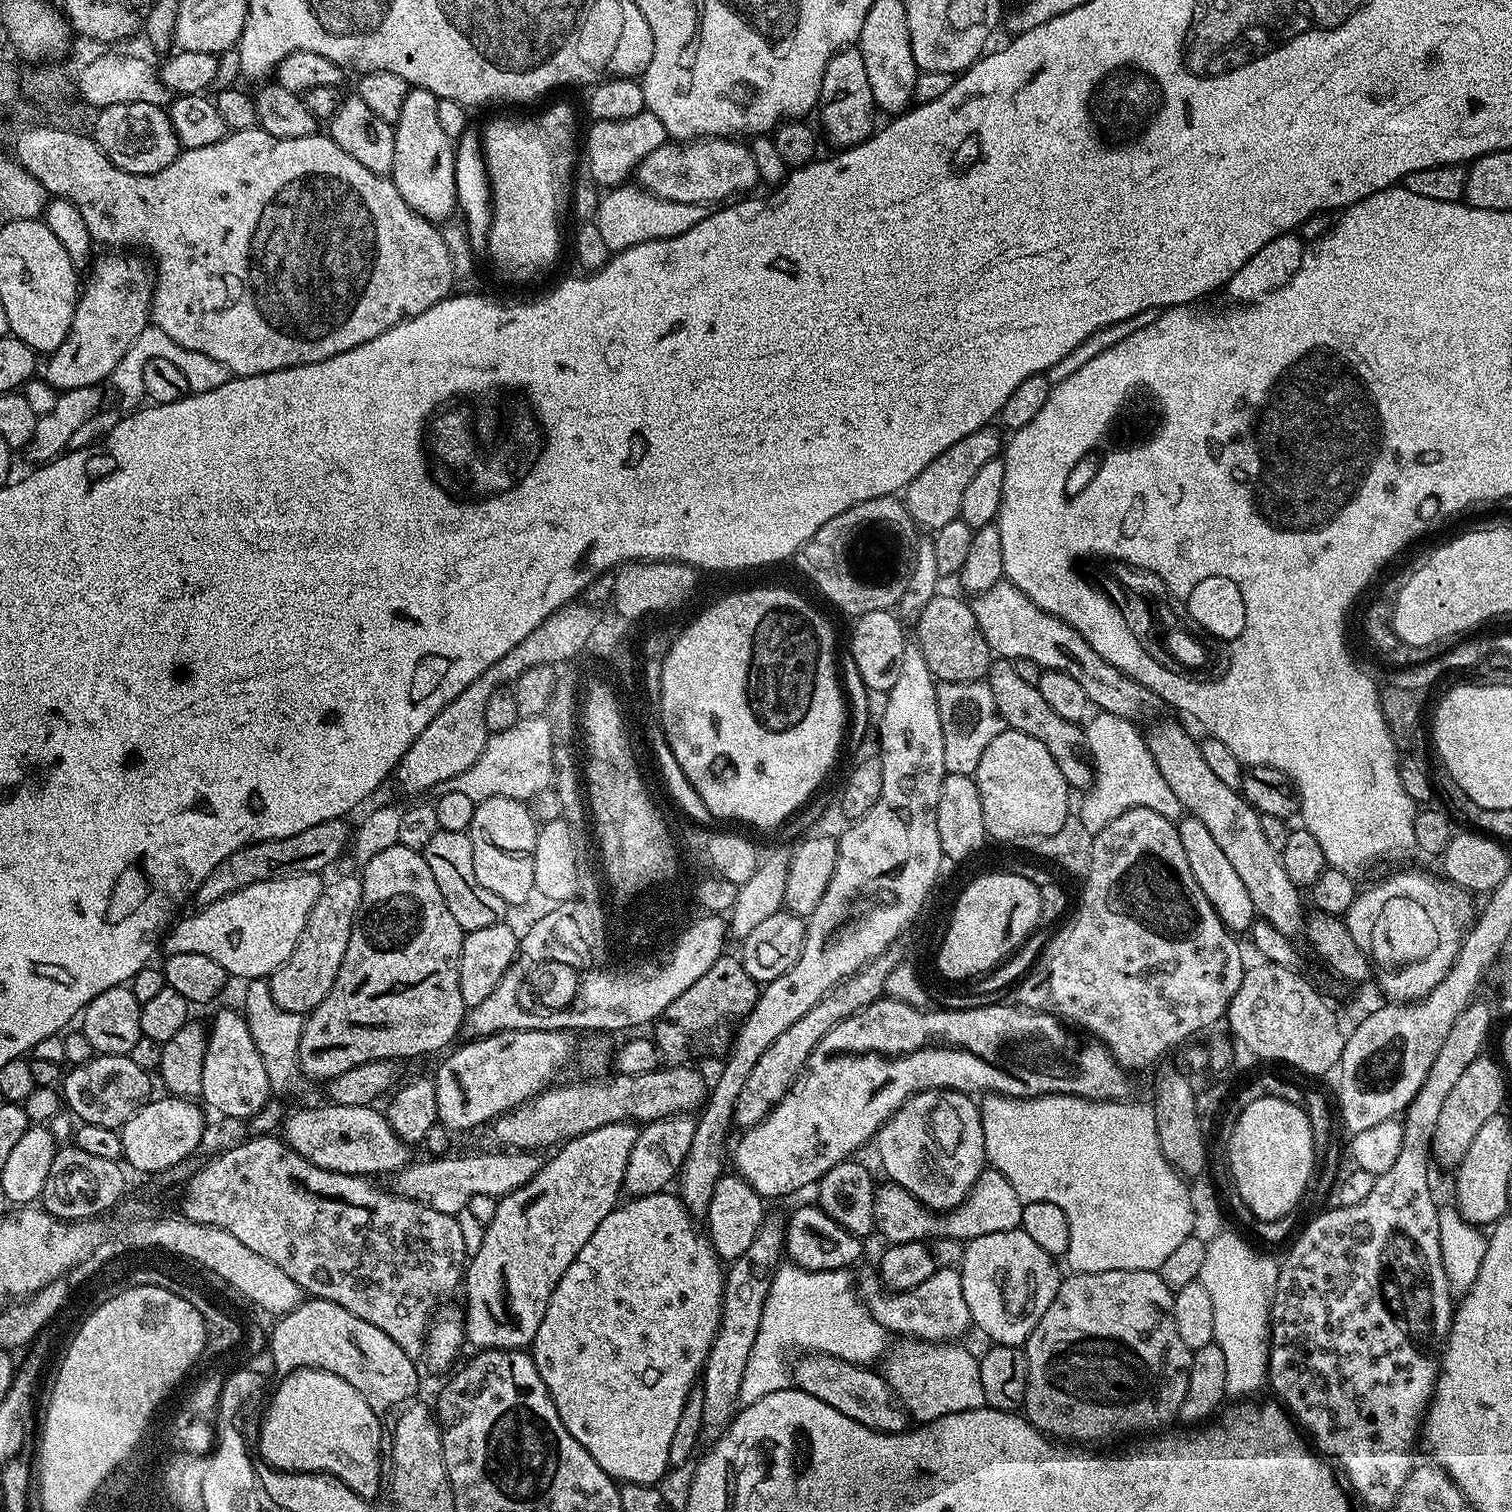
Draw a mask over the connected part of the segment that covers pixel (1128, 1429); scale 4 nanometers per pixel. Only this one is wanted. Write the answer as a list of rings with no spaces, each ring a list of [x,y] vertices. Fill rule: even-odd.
[[[1106,1270],[1106,1271],[1105,1271],[1105,1272],[1078,1272],[1078,1273],[1075,1273],[1075,1274],[1068,1274],[1068,1275],[1065,1275],[1065,1276],[1064,1276],[1064,1277],[1063,1277],[1063,1279],[1061,1279],[1061,1281],[1060,1281],[1060,1289],[1059,1289],[1059,1290],[1058,1290],[1058,1294],[1057,1294],[1057,1295],[1056,1295],[1056,1297],[1055,1297],[1055,1298],[1054,1298],[1054,1302],[1050,1302],[1050,1310],[1046,1310],[1046,1314],[1042,1314],[1042,1318],[1041,1318],[1041,1319],[1040,1319],[1040,1321],[1039,1321],[1039,1322],[1038,1322],[1038,1326],[1037,1326],[1037,1327],[1036,1327],[1036,1328],[1035,1328],[1035,1330],[1033,1330],[1033,1332],[1032,1332],[1032,1333],[1031,1333],[1031,1334],[1030,1334],[1030,1338],[1029,1338],[1029,1339],[1028,1339],[1028,1343],[1027,1343],[1027,1344],[1025,1344],[1025,1345],[1023,1345],[1023,1349],[1024,1349],[1024,1353],[1025,1353],[1025,1354],[1026,1354],[1026,1362],[1027,1362],[1027,1363],[1028,1363],[1028,1385],[1027,1385],[1027,1386],[1026,1386],[1026,1398],[1025,1398],[1025,1399],[1024,1399],[1024,1407],[1023,1407],[1023,1409],[1022,1409],[1022,1412],[1023,1412],[1023,1415],[1024,1415],[1024,1416],[1025,1416],[1025,1417],[1026,1417],[1026,1419],[1028,1419],[1028,1421],[1029,1421],[1029,1422],[1030,1422],[1030,1423],[1032,1423],[1032,1425],[1033,1425],[1033,1426],[1034,1426],[1034,1427],[1036,1427],[1036,1429],[1037,1429],[1037,1430],[1038,1430],[1038,1431],[1040,1431],[1040,1432],[1042,1432],[1042,1433],[1044,1433],[1044,1435],[1045,1435],[1045,1436],[1047,1436],[1047,1437],[1049,1437],[1049,1438],[1055,1438],[1055,1439],[1056,1439],[1056,1440],[1057,1440],[1057,1441],[1060,1441],[1060,1442],[1084,1442],[1084,1441],[1080,1441],[1080,1440],[1108,1440],[1108,1439],[1110,1439],[1110,1438],[1111,1438],[1111,1436],[1120,1436],[1120,1435],[1124,1435],[1124,1436],[1128,1436],[1128,1435],[1130,1435],[1130,1434],[1131,1434],[1131,1432],[1144,1432],[1144,1433],[1140,1433],[1140,1434],[1152,1434],[1152,1433],[1155,1433],[1155,1432],[1156,1432],[1156,1431],[1157,1431],[1157,1430],[1160,1430],[1160,1429],[1163,1429],[1163,1428],[1164,1428],[1164,1427],[1165,1427],[1165,1426],[1168,1426],[1168,1425],[1164,1425],[1164,1426],[1163,1426],[1163,1424],[1168,1424],[1168,1423],[1170,1423],[1170,1422],[1171,1422],[1171,1420],[1172,1420],[1172,1419],[1173,1419],[1173,1420],[1174,1420],[1174,1421],[1175,1421],[1175,1420],[1176,1420],[1176,1419],[1177,1419],[1177,1417],[1179,1417],[1179,1415],[1180,1415],[1180,1407],[1181,1407],[1181,1406],[1182,1406],[1182,1398],[1186,1398],[1186,1382],[1190,1382],[1190,1362],[1191,1362],[1191,1361],[1192,1361],[1192,1354],[1193,1354],[1193,1349],[1190,1349],[1190,1348],[1188,1348],[1188,1347],[1187,1347],[1187,1346],[1186,1346],[1186,1342],[1182,1342],[1182,1337],[1181,1337],[1181,1336],[1179,1336],[1179,1334],[1178,1334],[1178,1326],[1177,1326],[1177,1325],[1176,1325],[1176,1323],[1175,1323],[1175,1322],[1174,1322],[1174,1314],[1173,1314],[1173,1313],[1172,1313],[1172,1298],[1173,1298],[1173,1295],[1174,1295],[1174,1292],[1173,1292],[1173,1289],[1171,1289],[1171,1288],[1168,1288],[1168,1287],[1167,1287],[1167,1286],[1166,1286],[1166,1282],[1162,1282],[1162,1278],[1161,1278],[1161,1277],[1160,1277],[1160,1274],[1159,1274],[1159,1271],[1155,1271],[1155,1272],[1151,1272],[1151,1271],[1150,1271],[1150,1270]]]

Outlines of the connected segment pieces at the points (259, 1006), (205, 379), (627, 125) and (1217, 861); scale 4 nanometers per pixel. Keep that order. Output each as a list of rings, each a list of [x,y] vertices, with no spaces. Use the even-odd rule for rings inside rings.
[[[267,979],[247,981],[245,988],[248,989],[244,992],[242,1015],[250,1026],[254,1046],[258,1046],[258,1054],[262,1054],[262,1066],[266,1066],[268,1087],[273,1091],[284,1092],[295,1082],[296,1076],[301,1075],[300,1031],[304,1028],[304,1020],[301,1013],[282,1010],[282,1006],[274,1002]]]
[[[149,326],[142,330],[142,334],[138,334],[134,346],[126,350],[122,362],[114,366],[110,377],[110,385],[116,391],[121,406],[128,408],[124,410],[135,409],[145,399],[142,370],[146,370],[146,362],[150,362],[150,358],[167,358],[169,362],[174,362],[174,366],[178,366],[178,370],[186,374],[188,391],[192,394],[218,390],[218,386],[222,386],[230,378],[229,370],[222,366],[222,362],[214,362],[214,358],[206,358],[206,354],[198,354],[198,350],[186,350],[186,346],[178,346],[178,342],[174,342],[174,338],[170,338],[162,330]]]
[[[650,111],[634,114],[634,118],[621,120],[597,120],[591,125],[588,132],[588,141],[583,141],[582,148],[590,160],[591,173],[600,186],[620,186],[624,180],[635,173],[636,167],[658,146],[669,143],[670,137],[666,126],[654,118]]]
[[[1185,815],[1179,821],[1180,837],[1182,838],[1182,850],[1186,850],[1186,862],[1190,862],[1190,870],[1194,878],[1198,878],[1198,886],[1202,886],[1202,894],[1214,906],[1214,914],[1233,934],[1247,933],[1252,925],[1256,923],[1258,917],[1254,910],[1254,902],[1250,902],[1250,894],[1246,891],[1246,886],[1242,878],[1238,878],[1233,864],[1226,858],[1226,854],[1214,842],[1210,830],[1198,818]]]

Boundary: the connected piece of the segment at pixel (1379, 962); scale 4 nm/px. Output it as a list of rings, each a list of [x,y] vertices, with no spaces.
[[[1398,872],[1365,892],[1363,889],[1357,895],[1348,911],[1346,923],[1354,942],[1358,942],[1362,950],[1368,953],[1375,968],[1375,983],[1380,983],[1380,988],[1388,995],[1385,997],[1389,1001],[1420,1000],[1446,978],[1450,966],[1454,966],[1465,931],[1474,916],[1472,900],[1473,897],[1463,888],[1457,888],[1442,878],[1435,880],[1424,872]]]

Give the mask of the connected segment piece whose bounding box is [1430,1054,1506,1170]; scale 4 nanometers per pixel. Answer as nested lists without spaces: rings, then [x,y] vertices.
[[[1488,1054],[1480,1055],[1477,1060],[1460,1076],[1459,1081],[1450,1089],[1446,1102],[1442,1106],[1442,1114],[1438,1114],[1438,1126],[1434,1126],[1431,1159],[1436,1160],[1444,1168],[1455,1169],[1466,1158],[1466,1150],[1470,1150],[1478,1129],[1489,1118],[1497,1115],[1504,1104],[1505,1069],[1499,1059],[1491,1060]]]

